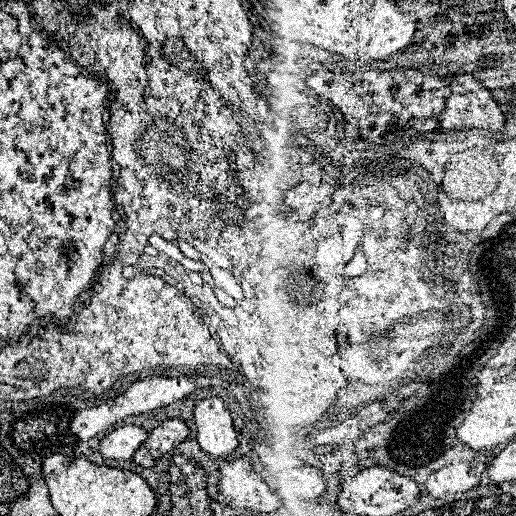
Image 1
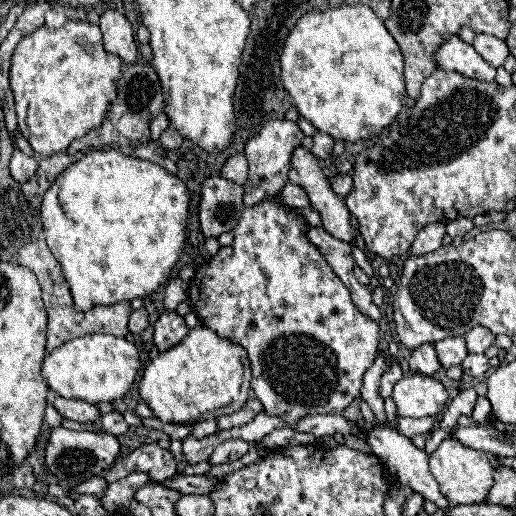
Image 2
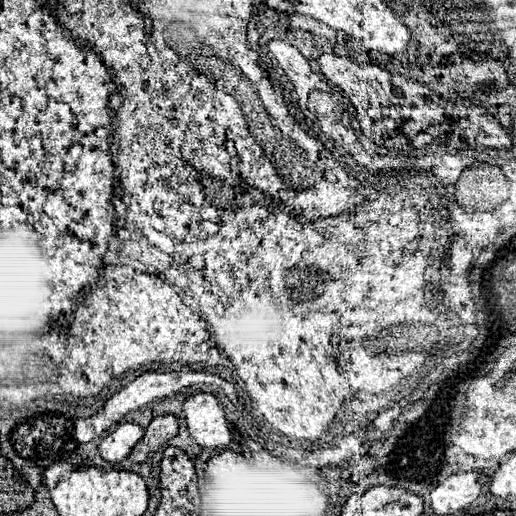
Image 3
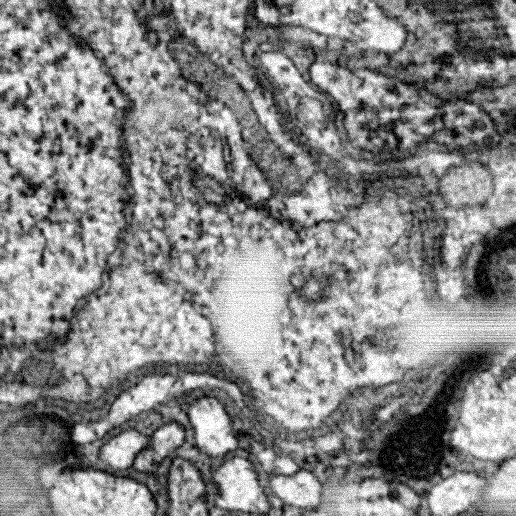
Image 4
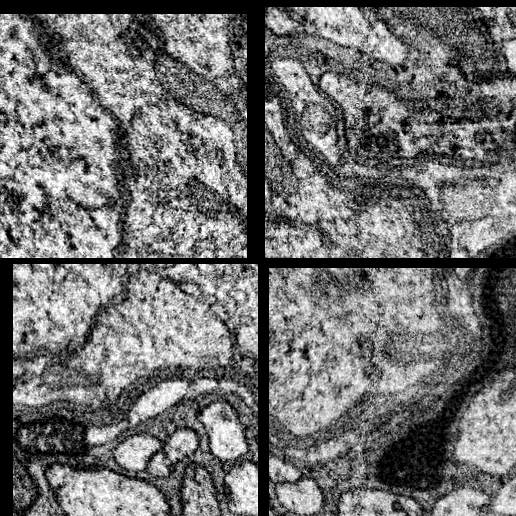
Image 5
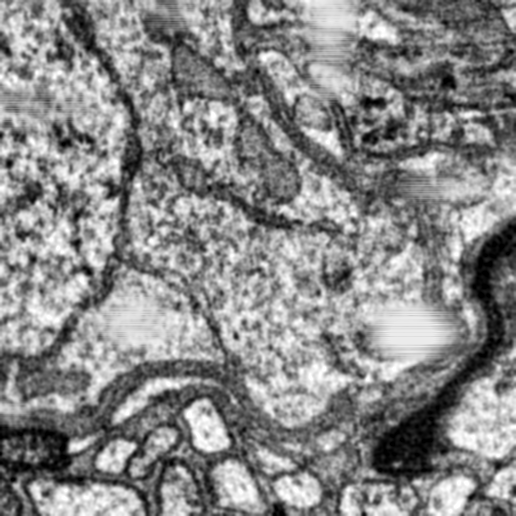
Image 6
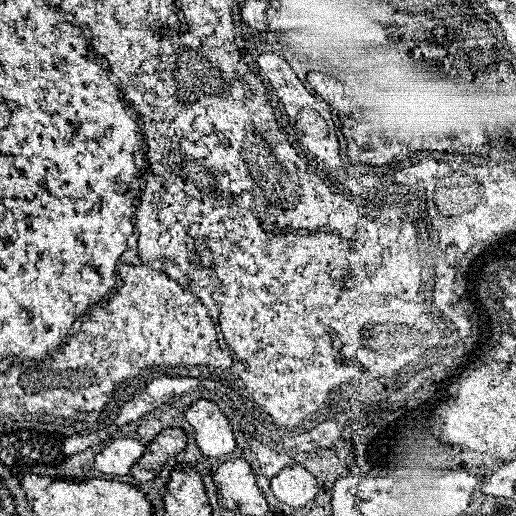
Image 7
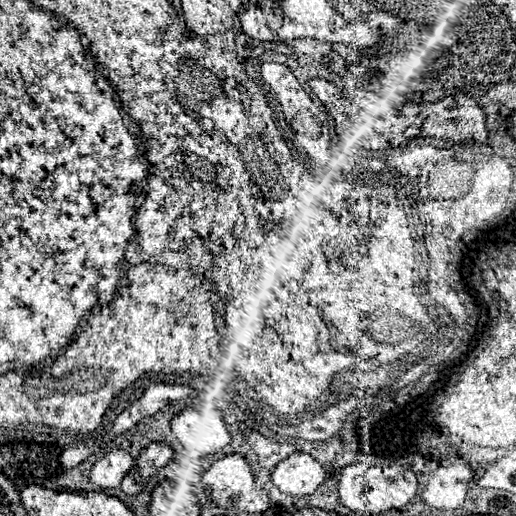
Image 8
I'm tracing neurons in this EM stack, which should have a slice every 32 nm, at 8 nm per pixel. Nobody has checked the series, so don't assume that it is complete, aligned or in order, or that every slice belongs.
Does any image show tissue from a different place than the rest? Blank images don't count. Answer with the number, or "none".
2

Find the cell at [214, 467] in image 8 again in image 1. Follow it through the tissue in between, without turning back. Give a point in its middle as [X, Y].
[241, 488]

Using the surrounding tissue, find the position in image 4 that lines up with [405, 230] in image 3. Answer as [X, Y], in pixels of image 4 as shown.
[396, 229]

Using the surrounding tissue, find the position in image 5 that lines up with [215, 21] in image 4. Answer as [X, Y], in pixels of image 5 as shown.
[200, 34]

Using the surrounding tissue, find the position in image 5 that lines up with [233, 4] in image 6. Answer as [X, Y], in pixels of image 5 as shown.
[226, 18]

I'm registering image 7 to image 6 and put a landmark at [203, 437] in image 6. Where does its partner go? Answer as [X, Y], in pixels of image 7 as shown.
[212, 440]

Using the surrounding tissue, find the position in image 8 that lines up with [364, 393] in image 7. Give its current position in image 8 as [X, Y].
[368, 382]

